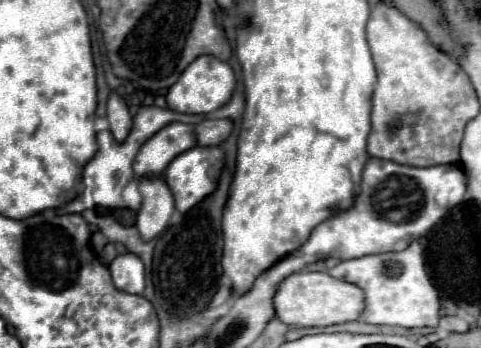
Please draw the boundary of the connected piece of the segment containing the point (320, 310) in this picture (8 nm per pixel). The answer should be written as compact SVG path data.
M300 271L288 275L274 293L276 317L288 327L330 327L336 323L356 321L364 309L364 293L352 283L332 279L328 273Z

